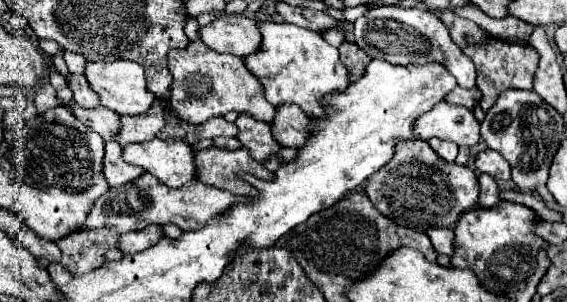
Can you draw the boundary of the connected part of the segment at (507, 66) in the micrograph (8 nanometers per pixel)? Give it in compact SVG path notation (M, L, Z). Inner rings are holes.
M494 36L494 40L488 42L476 42L476 44L468 44L464 48L464 54L476 64L476 86L482 92L480 98L480 108L486 112L490 110L490 106L496 102L498 94L506 88L524 88L524 90L532 90L532 78L534 78L534 70L538 68L538 52L522 40L506 40L506 38L498 38Z

